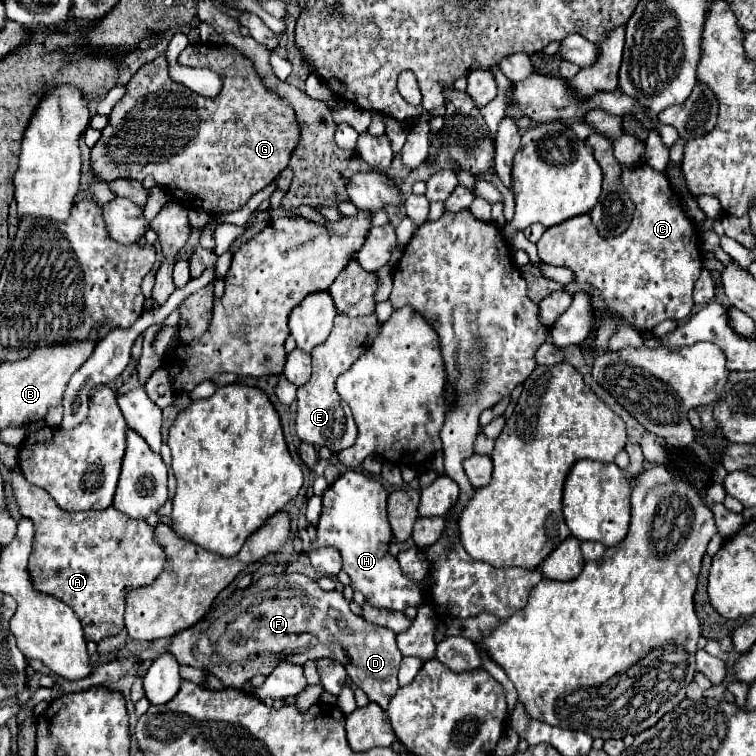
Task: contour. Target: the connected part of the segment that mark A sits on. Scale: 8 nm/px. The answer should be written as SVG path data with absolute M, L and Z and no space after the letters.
M12 475L14 495L24 517L34 521L34 549L28 561L30 575L42 593L58 595L78 615L86 641L100 643L124 629L126 593L150 585L166 567L166 553L154 537L154 527L130 519L114 507L104 511L68 513L50 501L48 491Z

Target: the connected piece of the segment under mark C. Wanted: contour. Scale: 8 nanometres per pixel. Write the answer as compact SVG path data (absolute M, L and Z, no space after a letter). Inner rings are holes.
M636 165L632 169L622 167L620 183L628 191L634 203L632 225L628 225L624 233L616 237L600 237L596 225L592 225L590 213L582 213L580 217L572 217L572 221L562 221L560 225L548 227L538 241L538 257L542 261L546 261L548 265L568 267L574 273L576 283L592 285L602 297L606 309L598 311L596 317L598 323L594 335L596 349L608 347L610 337L620 331L622 321L628 323L636 333L644 333L644 331L652 331L658 323L666 319L676 319L676 321L688 319L694 309L692 289L702 271L702 255L698 249L698 233L694 221L686 215L684 207L676 201L668 177L662 171L652 169L650 165Z

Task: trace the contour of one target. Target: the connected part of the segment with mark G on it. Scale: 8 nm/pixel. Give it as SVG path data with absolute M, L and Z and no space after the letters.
M188 45L180 53L178 63L186 67L208 67L216 71L222 79L222 91L216 97L202 97L178 85L168 75L166 55L158 55L154 61L142 65L134 73L134 77L126 85L126 95L112 109L110 121L104 127L102 137L92 147L92 169L102 181L142 181L146 177L152 177L160 187L170 191L170 195L184 209L202 209L206 213L216 215L234 213L242 209L252 195L266 189L280 175L282 169L286 169L288 159L300 139L300 129L294 111L288 103L278 99L262 85L250 59L246 59L232 45Z

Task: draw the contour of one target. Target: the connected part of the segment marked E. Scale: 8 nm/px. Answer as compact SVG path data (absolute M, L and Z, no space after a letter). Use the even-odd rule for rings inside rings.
M338 315L334 319L334 329L330 337L312 351L312 377L306 385L298 389L298 409L296 409L296 435L316 447L328 447L332 451L342 451L350 447L356 439L356 425L352 419L352 411L344 401L340 401L340 395L336 393L336 377L340 377L344 371L348 371L362 353L368 351L368 345L378 337L380 323L376 315L364 315L364 317L346 317Z

